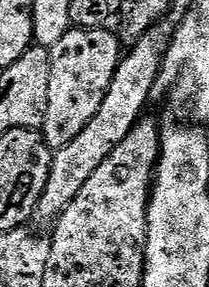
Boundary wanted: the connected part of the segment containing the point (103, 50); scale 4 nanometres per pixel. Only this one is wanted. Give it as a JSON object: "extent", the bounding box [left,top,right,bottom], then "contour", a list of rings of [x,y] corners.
{"extent":[41,26,121,150],"contour":[[[107,26],[95,29],[72,27],[65,38],[50,49],[49,110],[45,113],[41,131],[45,142],[54,150],[69,146],[69,142],[89,126],[93,114],[101,110],[101,102],[105,102],[105,94],[109,94],[109,82],[113,82],[113,74],[119,69],[121,41]]]}

